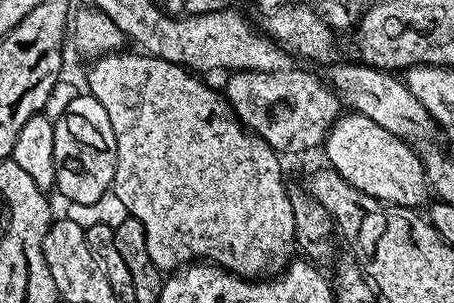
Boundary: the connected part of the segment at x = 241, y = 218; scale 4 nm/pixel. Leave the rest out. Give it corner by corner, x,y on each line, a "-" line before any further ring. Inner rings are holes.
123,49
121,51
114,52
113,55
100,55
97,59
93,60
89,64
90,72
86,75
86,83
88,86
89,94
96,97
96,101
100,101
100,105
104,105
104,109
108,109
108,121
112,121
112,133
116,137
116,173
114,174
114,181
112,184
112,195
122,202
122,207
127,216
136,221
140,221
140,225
144,225
144,233
146,234
146,240
148,241
148,253
152,256
154,264
161,269
164,273
173,273
183,265
189,264
191,261
209,261
211,264
223,267
225,271
230,271
234,275
240,275
243,279
257,279
259,277
270,277
275,273
281,272
283,268
287,266
295,258
296,244
294,242
294,222
292,221
292,201
290,200
290,191
286,183
282,180
282,163
278,152
274,151
266,142
263,141
258,135
255,135
252,131
247,131
245,127
239,123
238,118
234,116
234,111
230,107
230,104
226,102
225,98
221,94
218,95
209,87
206,83
201,83
197,74
191,73
186,68
179,65
179,63
169,63
163,59
157,59
151,55
145,53
133,53
129,55
129,50

